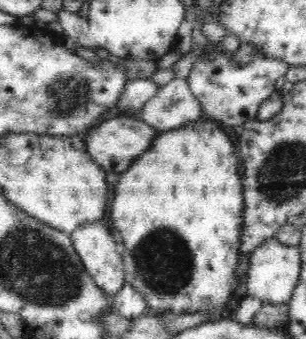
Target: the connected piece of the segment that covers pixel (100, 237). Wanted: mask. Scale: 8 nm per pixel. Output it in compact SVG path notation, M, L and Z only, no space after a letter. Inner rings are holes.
M97 220L87 222L72 231L70 238L85 272L109 296L108 303L112 303L125 283L125 269L107 225Z

